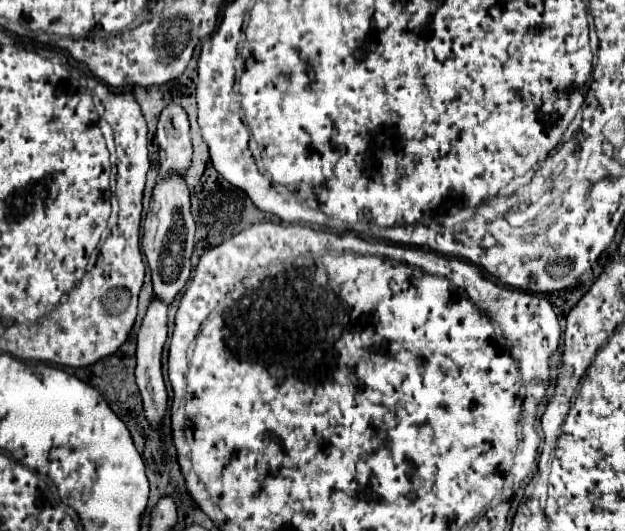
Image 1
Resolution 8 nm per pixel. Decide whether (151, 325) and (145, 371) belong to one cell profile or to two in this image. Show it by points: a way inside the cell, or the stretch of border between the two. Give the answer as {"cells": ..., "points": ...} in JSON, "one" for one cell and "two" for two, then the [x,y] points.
{"cells":"one","points":[[149,349]]}

